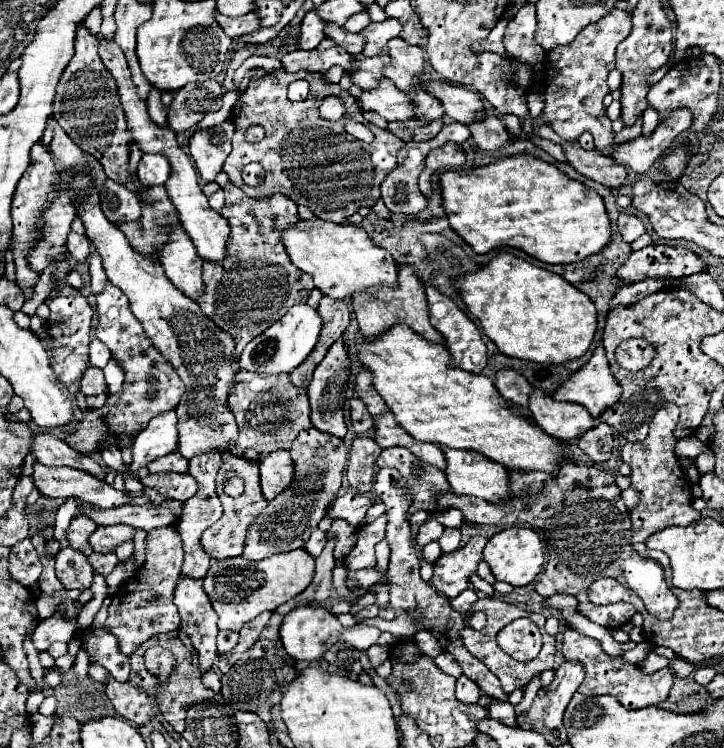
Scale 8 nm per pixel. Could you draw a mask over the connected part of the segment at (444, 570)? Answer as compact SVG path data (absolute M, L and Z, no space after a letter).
M476 536L476 546L464 546L450 554L442 554L434 562L434 576L430 580L434 590L446 598L456 598L462 590L470 588L470 576L482 560L484 546L486 538Z

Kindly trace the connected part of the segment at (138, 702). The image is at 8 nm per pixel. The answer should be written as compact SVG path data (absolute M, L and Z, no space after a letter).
M110 678L106 684L106 696L110 698L116 712L136 726L142 726L160 716L160 710L152 704L150 696L144 696L144 692L138 688L120 684L114 678Z

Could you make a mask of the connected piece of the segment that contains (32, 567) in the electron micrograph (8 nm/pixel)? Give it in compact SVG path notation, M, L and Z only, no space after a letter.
M28 538L18 542L16 546L12 546L10 556L8 556L8 570L10 570L12 580L20 582L22 586L36 584L36 580L42 572L42 566L40 566L38 554Z

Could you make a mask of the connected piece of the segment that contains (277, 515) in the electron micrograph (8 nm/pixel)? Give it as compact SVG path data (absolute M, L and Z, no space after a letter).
M308 428L294 440L290 454L296 462L296 480L282 492L282 496L276 496L268 504L268 508L260 514L260 520L256 520L256 524L252 524L252 528L248 530L246 546L242 552L242 556L246 556L248 560L262 560L278 552L302 548L304 540L308 540L308 532L312 532L312 528L316 528L324 518L328 500L332 500L332 496L336 496L340 488L342 472L348 460L348 448L342 438L320 432L318 428Z

